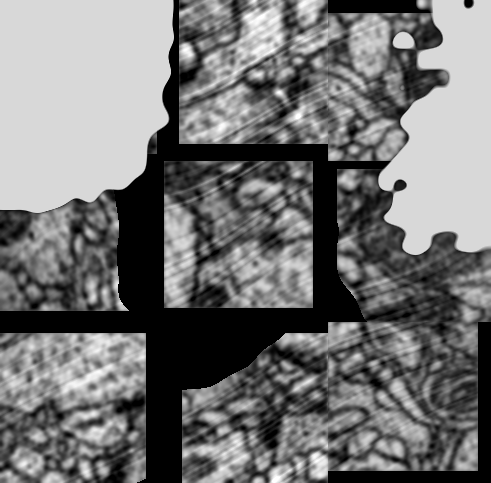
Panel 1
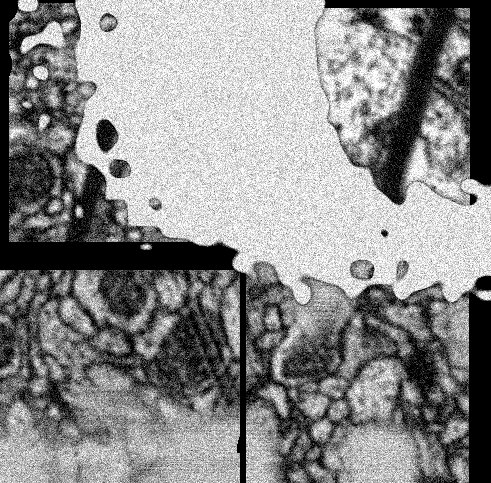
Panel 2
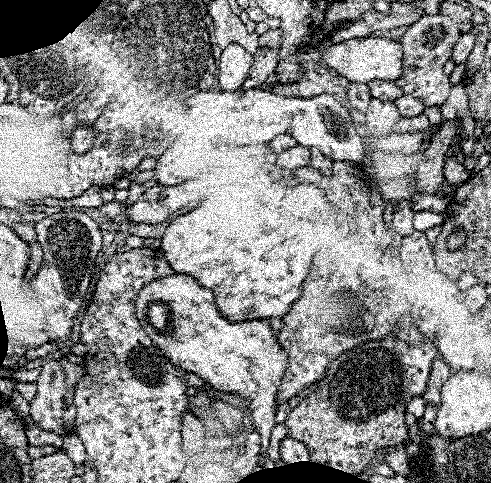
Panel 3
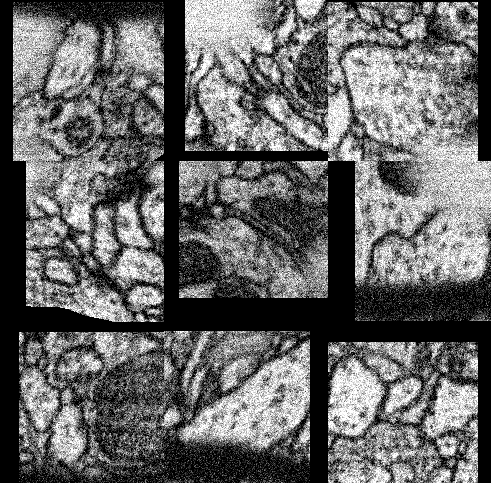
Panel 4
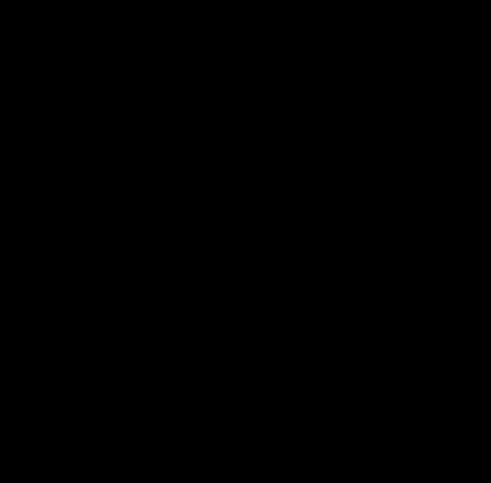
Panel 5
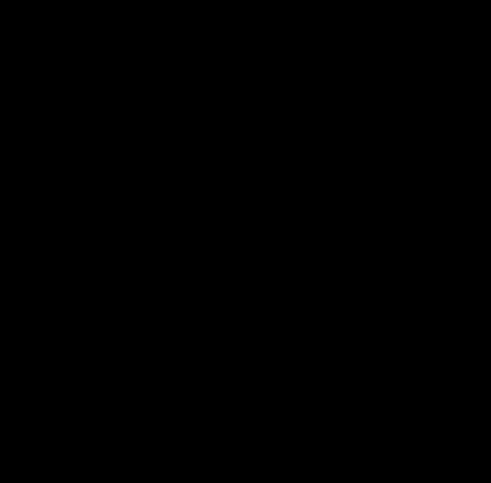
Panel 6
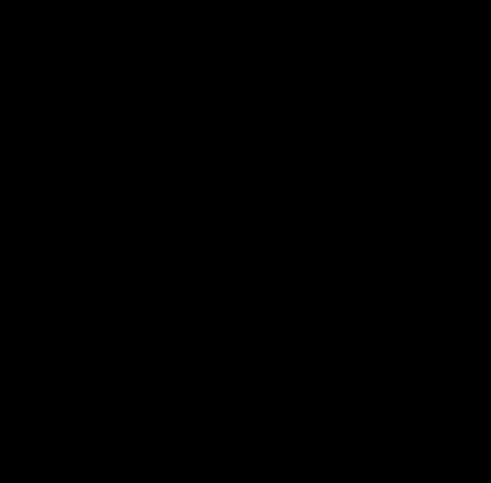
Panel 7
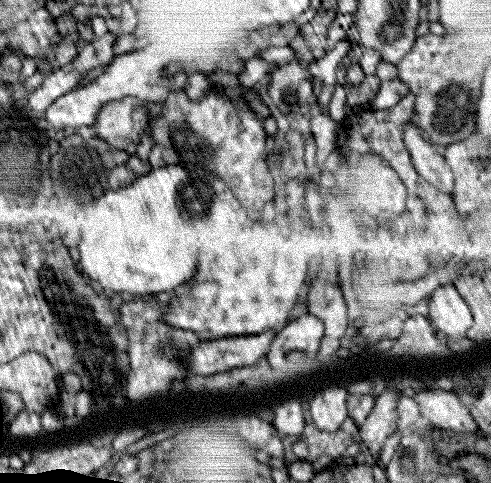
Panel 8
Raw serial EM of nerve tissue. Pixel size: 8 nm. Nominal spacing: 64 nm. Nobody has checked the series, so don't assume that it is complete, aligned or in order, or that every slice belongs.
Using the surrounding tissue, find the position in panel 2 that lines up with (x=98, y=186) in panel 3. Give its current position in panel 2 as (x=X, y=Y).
(x=49, y=384)

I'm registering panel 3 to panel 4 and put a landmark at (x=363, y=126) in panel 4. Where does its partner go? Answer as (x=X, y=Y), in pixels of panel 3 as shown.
(x=177, y=469)

